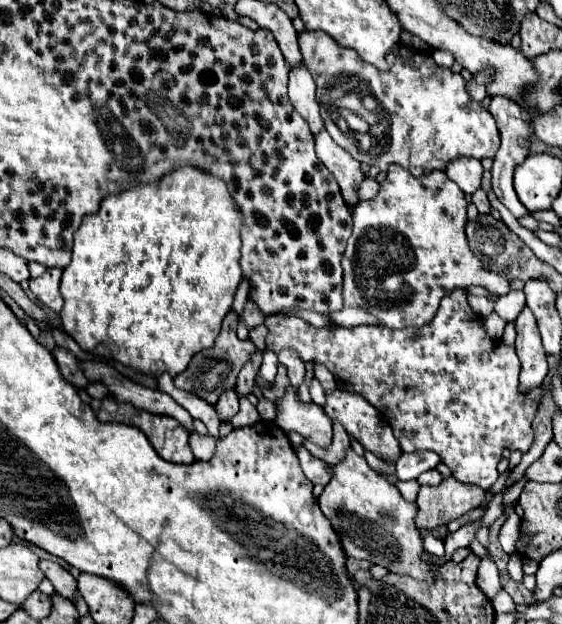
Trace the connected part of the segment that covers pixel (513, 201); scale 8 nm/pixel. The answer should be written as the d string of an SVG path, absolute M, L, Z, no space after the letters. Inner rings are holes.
M491 97L489 101L489 113L493 115L493 119L497 121L499 133L501 133L501 147L493 159L493 191L497 195L497 199L515 215L515 217L523 217L527 213L527 209L521 205L521 201L517 199L517 193L513 189L513 171L517 165L521 165L525 161L525 157L529 155L529 145L531 145L531 125L527 123L523 109L515 103L509 101L507 97Z

